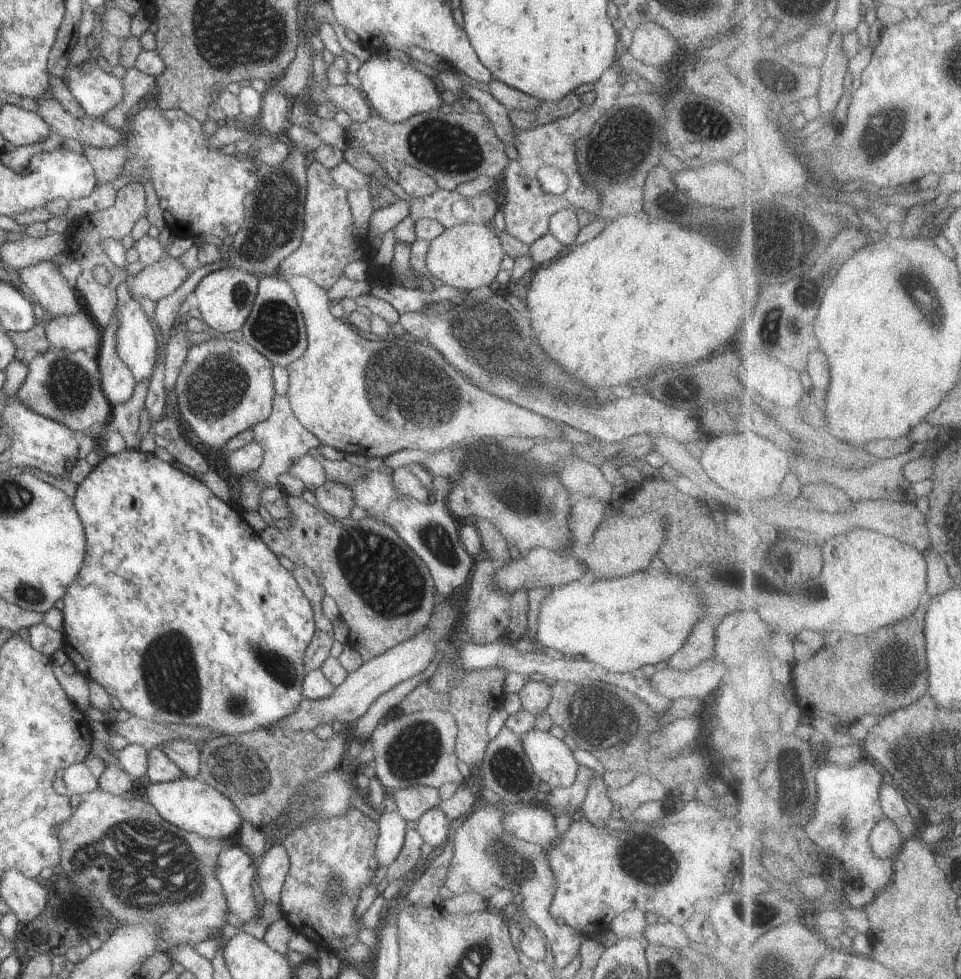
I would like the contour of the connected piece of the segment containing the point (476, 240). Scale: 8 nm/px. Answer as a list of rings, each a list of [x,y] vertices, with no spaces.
[[[482,223],[460,224],[445,229],[430,241],[426,264],[428,272],[443,285],[452,286],[466,293],[473,289],[494,286],[496,274],[504,258],[499,237],[492,227]]]

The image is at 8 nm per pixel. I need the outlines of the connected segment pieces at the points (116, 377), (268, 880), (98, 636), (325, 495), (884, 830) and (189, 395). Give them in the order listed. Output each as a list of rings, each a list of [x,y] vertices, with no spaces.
[[[114,310],[110,324],[104,328],[100,336],[101,343],[96,356],[102,392],[112,407],[124,404],[132,398],[137,384],[132,372],[124,365],[116,351],[116,330],[119,326],[118,316]]]
[[[281,842],[266,850],[260,860],[260,866],[256,868],[254,881],[258,884],[266,902],[271,902],[280,908],[281,893],[284,887],[284,880],[290,867],[290,858],[286,848]]]
[[[122,450],[116,454],[108,455],[105,460],[98,462],[94,469],[82,482],[78,485],[76,496],[73,498],[74,508],[82,520],[82,526],[86,534],[86,558],[82,563],[82,570],[78,572],[76,580],[68,586],[66,595],[64,596],[62,606],[62,616],[64,616],[64,632],[63,632],[63,650],[67,653],[68,659],[74,663],[77,673],[81,673],[88,681],[95,681],[106,690],[106,693],[116,702],[116,706],[126,710],[130,715],[137,718],[156,722],[161,724],[176,724],[186,726],[204,726],[208,730],[220,732],[221,735],[238,735],[242,733],[251,733],[256,730],[267,730],[273,728],[276,722],[280,722],[282,718],[290,716],[292,712],[298,710],[300,702],[303,700],[303,682],[307,674],[304,667],[304,654],[314,637],[316,626],[314,622],[314,612],[310,602],[304,596],[304,592],[300,590],[298,582],[294,579],[291,572],[283,568],[278,561],[278,558],[268,549],[268,546],[260,540],[259,532],[255,532],[247,522],[242,518],[239,509],[233,509],[229,503],[223,502],[220,498],[216,498],[210,491],[208,486],[205,486],[193,474],[185,471],[183,468],[174,463],[164,462],[153,453],[144,453],[141,450]]]
[[[327,481],[322,486],[311,490],[316,495],[317,508],[335,519],[347,518],[352,508],[356,506],[352,490],[343,483]]]
[[[890,818],[885,820],[872,832],[872,848],[880,858],[896,859],[903,851],[906,840],[898,824]]]
[[[219,336],[200,345],[193,345],[174,386],[180,414],[204,444],[222,450],[230,438],[262,423],[272,413],[276,396],[272,372],[273,365],[260,352],[252,350],[252,346],[248,346],[244,340],[233,341],[230,337]]]

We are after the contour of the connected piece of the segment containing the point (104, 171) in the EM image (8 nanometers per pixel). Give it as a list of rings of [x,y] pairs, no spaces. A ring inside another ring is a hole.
[[[124,143],[114,148],[96,148],[85,146],[80,148],[83,156],[92,164],[97,182],[112,184],[122,174],[124,164],[130,158],[130,152]]]

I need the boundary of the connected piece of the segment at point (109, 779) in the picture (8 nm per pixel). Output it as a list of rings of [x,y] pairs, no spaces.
[[[93,740],[92,751],[90,753],[101,758],[106,766],[101,778],[94,785],[97,785],[101,790],[113,796],[125,795],[124,792],[132,789],[134,780],[122,768],[120,759],[117,759],[111,753],[111,750],[108,750],[100,740]]]

